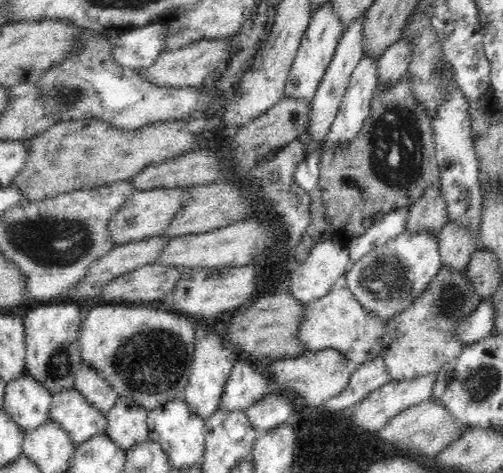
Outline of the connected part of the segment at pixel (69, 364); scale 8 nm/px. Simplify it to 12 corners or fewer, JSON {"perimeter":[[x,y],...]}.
{"perimeter":[[75,304],[24,319],[25,372],[53,394],[82,364]]}

